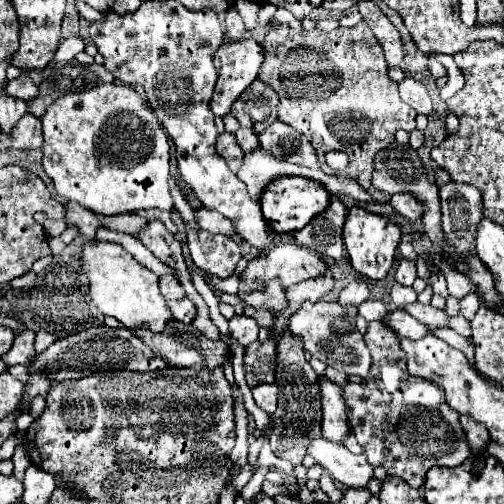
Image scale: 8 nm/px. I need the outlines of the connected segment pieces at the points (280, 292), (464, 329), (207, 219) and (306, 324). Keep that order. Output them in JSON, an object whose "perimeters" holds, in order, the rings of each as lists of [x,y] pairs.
{"perimeters":[[[[271,282],[265,292],[251,292],[247,296],[247,304],[261,306],[269,312],[281,312],[285,310],[285,290],[279,286],[279,282]]],[[[463,316],[451,318],[451,328],[453,328],[455,332],[459,332],[461,336],[465,336],[465,338],[471,338],[471,326],[469,326],[469,320],[465,320]]],[[[199,208],[195,212],[195,218],[199,222],[199,226],[207,232],[213,232],[213,234],[225,234],[225,236],[233,236],[235,234],[235,226],[233,222],[229,222],[229,218],[217,214],[217,212],[211,212],[211,210],[205,210],[205,208]]],[[[327,300],[303,302],[301,308],[289,318],[289,330],[297,340],[301,340],[303,348],[317,360],[329,366],[339,366],[339,370],[343,370],[345,374],[355,374],[355,376],[367,374],[371,366],[369,348],[363,340],[363,334],[355,326],[355,318],[347,316],[339,302],[327,302]]]]}

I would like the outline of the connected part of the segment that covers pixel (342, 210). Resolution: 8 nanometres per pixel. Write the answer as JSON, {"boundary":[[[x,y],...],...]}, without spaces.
{"boundary":[[[333,196],[329,210],[325,210],[323,214],[313,218],[313,222],[309,222],[305,228],[293,234],[295,242],[325,258],[341,260],[345,254],[345,244],[343,244],[345,218],[347,218],[345,204],[337,196]]]}

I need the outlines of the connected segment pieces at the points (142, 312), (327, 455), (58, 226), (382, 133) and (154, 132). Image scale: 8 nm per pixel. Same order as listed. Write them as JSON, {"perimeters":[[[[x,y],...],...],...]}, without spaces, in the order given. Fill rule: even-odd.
{"perimeters":[[[[85,240],[81,252],[81,270],[89,278],[89,294],[93,304],[105,314],[121,322],[121,326],[133,330],[145,324],[153,332],[165,330],[165,324],[173,318],[165,306],[165,300],[157,286],[157,276],[137,264],[137,260],[119,244],[103,240]]],[[[313,438],[307,448],[307,454],[345,486],[365,488],[369,478],[373,476],[373,466],[367,462],[365,454],[353,454],[341,442]]],[[[37,212],[34,216],[34,219],[38,222],[42,222],[46,235],[49,238],[54,238],[61,235],[66,229],[66,224],[64,219],[53,220],[48,218],[41,212]]],[[[359,22],[359,24],[353,26],[353,28],[343,28],[343,26],[339,26],[339,28],[333,30],[333,32],[309,30],[309,32],[305,32],[305,34],[297,34],[297,32],[291,30],[289,26],[277,26],[277,24],[275,24],[275,26],[269,28],[269,32],[267,32],[265,40],[263,40],[263,46],[265,46],[267,54],[265,54],[265,66],[261,66],[259,80],[265,82],[267,86],[271,86],[271,88],[277,92],[277,96],[279,96],[279,120],[285,122],[285,124],[289,124],[289,126],[293,126],[295,130],[299,130],[303,136],[309,138],[309,142],[311,142],[313,148],[317,150],[317,156],[319,156],[319,160],[321,160],[321,170],[323,170],[323,172],[327,172],[327,174],[331,174],[331,176],[337,176],[337,178],[353,178],[353,180],[357,180],[357,184],[359,184],[361,188],[367,190],[367,188],[371,186],[371,172],[373,172],[373,156],[375,156],[375,152],[381,150],[381,148],[387,148],[387,146],[395,140],[395,130],[397,130],[397,128],[403,128],[403,130],[407,130],[407,132],[415,130],[415,116],[417,116],[415,110],[413,110],[411,106],[407,106],[407,104],[399,98],[397,82],[393,82],[393,80],[387,76],[387,62],[385,62],[385,58],[383,58],[383,54],[381,54],[381,46],[377,44],[377,38],[375,38],[373,32],[369,30],[369,26],[367,26],[365,22]],[[329,150],[341,150],[341,152],[345,152],[345,154],[349,156],[349,160],[351,160],[349,166],[347,166],[345,170],[333,170],[333,168],[329,168],[329,166],[325,164],[325,154],[327,154]]],[[[101,84],[85,92],[71,92],[57,98],[41,118],[43,122],[43,170],[53,180],[59,196],[75,200],[85,208],[95,210],[101,216],[133,212],[133,210],[169,210],[173,198],[167,188],[169,178],[169,140],[159,126],[153,110],[141,96],[123,84]]]]}

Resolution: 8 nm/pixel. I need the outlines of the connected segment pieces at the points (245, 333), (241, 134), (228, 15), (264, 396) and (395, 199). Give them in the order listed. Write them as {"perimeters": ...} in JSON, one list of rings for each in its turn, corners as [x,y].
{"perimeters":[[[[235,316],[235,318],[229,320],[229,332],[231,332],[235,342],[239,342],[241,346],[249,346],[251,342],[257,340],[259,326],[257,326],[257,322],[253,318]]],[[[239,128],[239,130],[235,132],[235,136],[237,136],[237,142],[243,146],[245,152],[249,152],[249,150],[253,150],[253,148],[259,146],[257,136],[255,136],[251,130],[247,130],[247,128]]],[[[231,4],[229,10],[225,12],[225,24],[227,24],[227,32],[225,32],[225,40],[243,40],[245,38],[245,24],[239,16],[239,12],[235,10],[235,6]]],[[[259,384],[253,388],[253,398],[255,404],[265,410],[265,412],[275,412],[277,408],[277,384]]],[[[409,194],[391,196],[391,204],[399,214],[407,216],[411,222],[417,222],[423,218],[423,202],[419,202],[417,198],[413,198]]]]}

